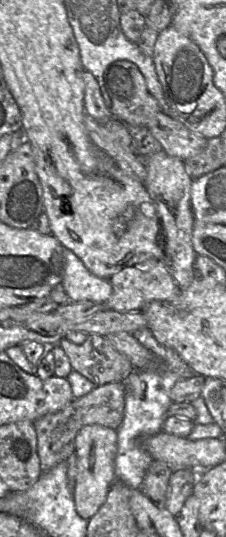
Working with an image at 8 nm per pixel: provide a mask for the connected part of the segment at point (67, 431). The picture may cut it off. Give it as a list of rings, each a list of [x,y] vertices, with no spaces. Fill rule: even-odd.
[[[123,382],[97,386],[86,395],[74,398],[62,410],[35,420],[33,426],[37,435],[37,452],[42,472],[68,460],[75,452],[75,437],[84,426],[97,424],[116,430],[123,421],[126,394]]]

